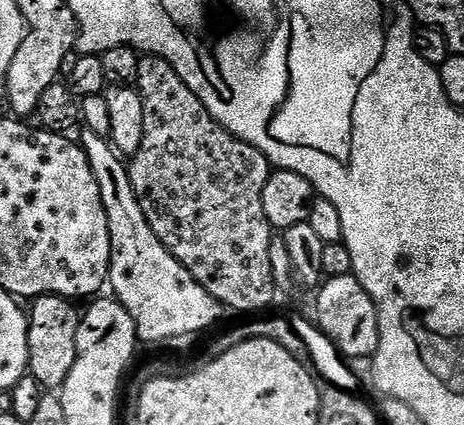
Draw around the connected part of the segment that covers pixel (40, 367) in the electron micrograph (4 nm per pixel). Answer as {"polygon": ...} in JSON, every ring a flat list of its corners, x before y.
{"polygon":[[37,297,34,298,32,309,29,309,27,330,29,331,29,359,27,368,30,376,37,379,37,383,47,391,62,390,65,379,69,379,69,371,73,371,73,363,77,359,77,331,81,320,80,310,74,309,72,302,65,297]]}

